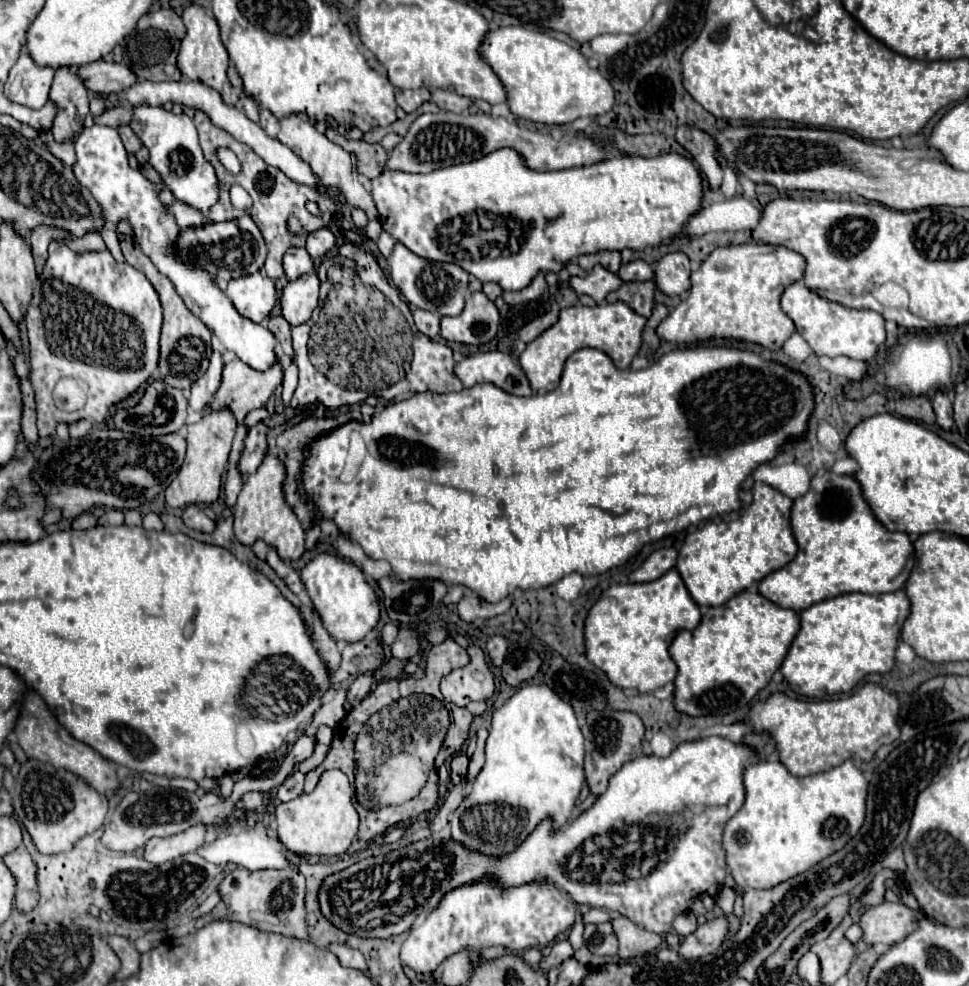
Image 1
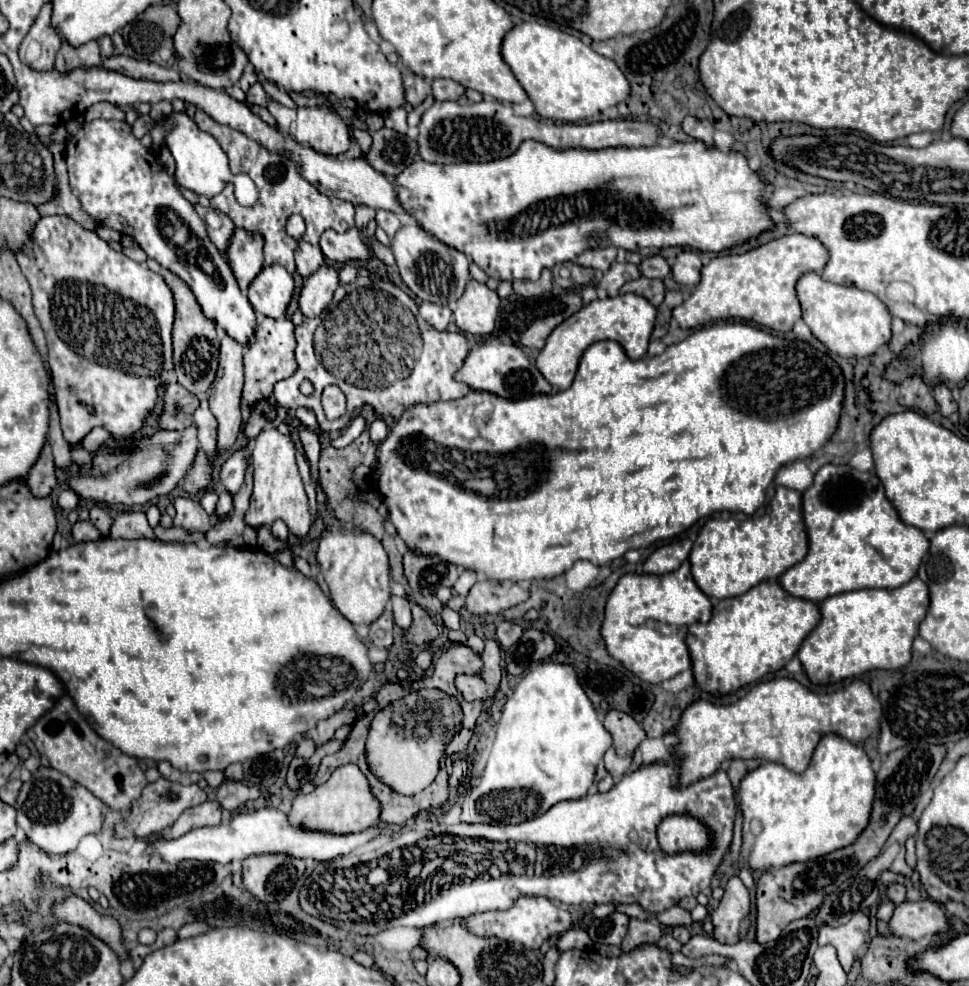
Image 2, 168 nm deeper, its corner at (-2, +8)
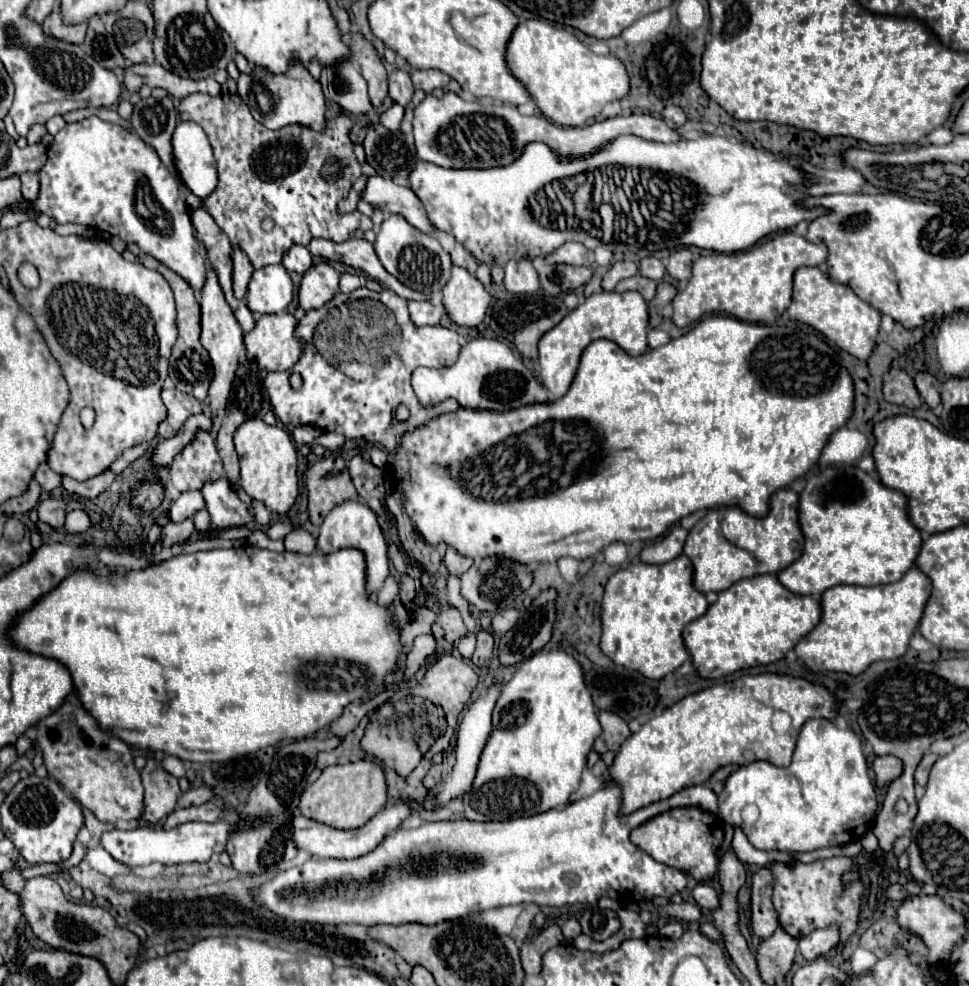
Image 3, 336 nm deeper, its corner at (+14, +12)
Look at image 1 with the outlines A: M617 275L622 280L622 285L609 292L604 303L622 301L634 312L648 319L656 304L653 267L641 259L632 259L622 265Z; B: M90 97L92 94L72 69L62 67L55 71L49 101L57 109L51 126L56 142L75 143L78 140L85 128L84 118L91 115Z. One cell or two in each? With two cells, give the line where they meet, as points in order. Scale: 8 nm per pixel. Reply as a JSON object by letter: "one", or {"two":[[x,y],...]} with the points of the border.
{"A":{"two":[[652,280],[633,280],[622,283]]},"B":"one"}

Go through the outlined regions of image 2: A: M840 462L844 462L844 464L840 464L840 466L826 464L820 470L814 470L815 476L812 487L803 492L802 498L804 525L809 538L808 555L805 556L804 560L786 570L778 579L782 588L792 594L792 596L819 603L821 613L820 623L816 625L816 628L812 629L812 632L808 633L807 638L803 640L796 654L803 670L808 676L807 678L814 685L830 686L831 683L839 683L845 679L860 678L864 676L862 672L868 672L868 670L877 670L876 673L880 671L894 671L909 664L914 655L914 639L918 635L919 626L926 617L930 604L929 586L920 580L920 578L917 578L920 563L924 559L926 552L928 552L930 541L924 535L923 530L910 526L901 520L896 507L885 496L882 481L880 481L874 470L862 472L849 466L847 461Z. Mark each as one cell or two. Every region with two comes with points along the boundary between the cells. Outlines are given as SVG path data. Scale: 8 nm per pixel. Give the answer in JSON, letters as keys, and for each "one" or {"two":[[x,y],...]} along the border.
{"A":{"two":[[916,577],[912,577],[898,587],[863,588],[836,593],[829,595],[819,603]]}}

